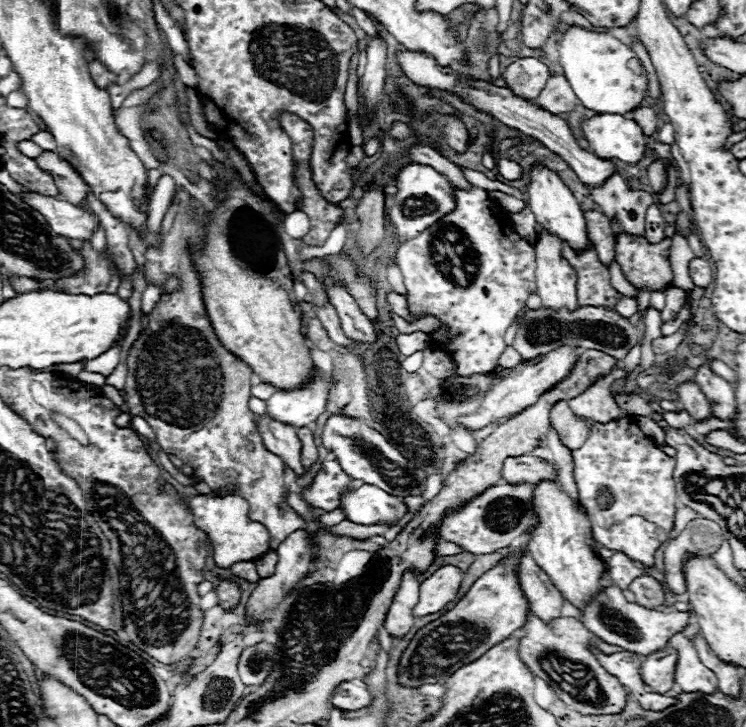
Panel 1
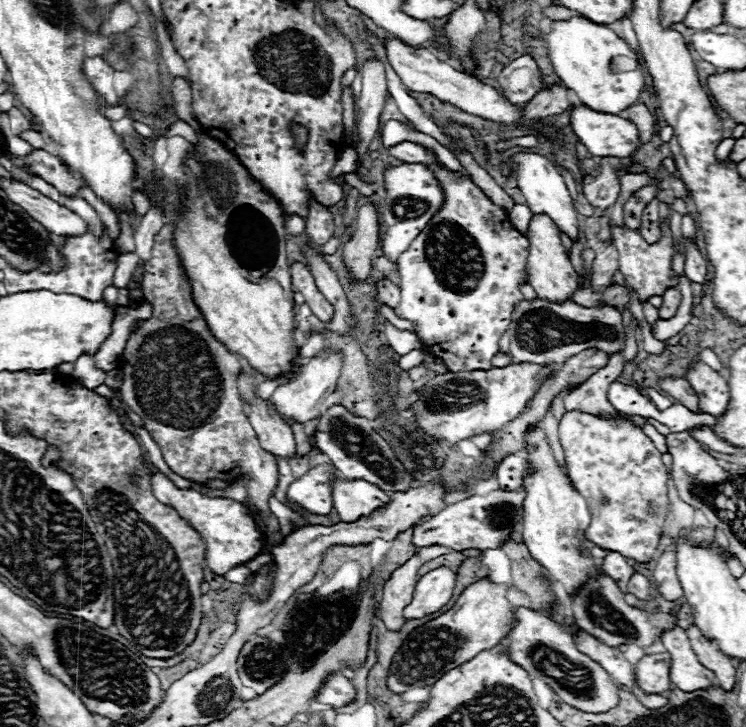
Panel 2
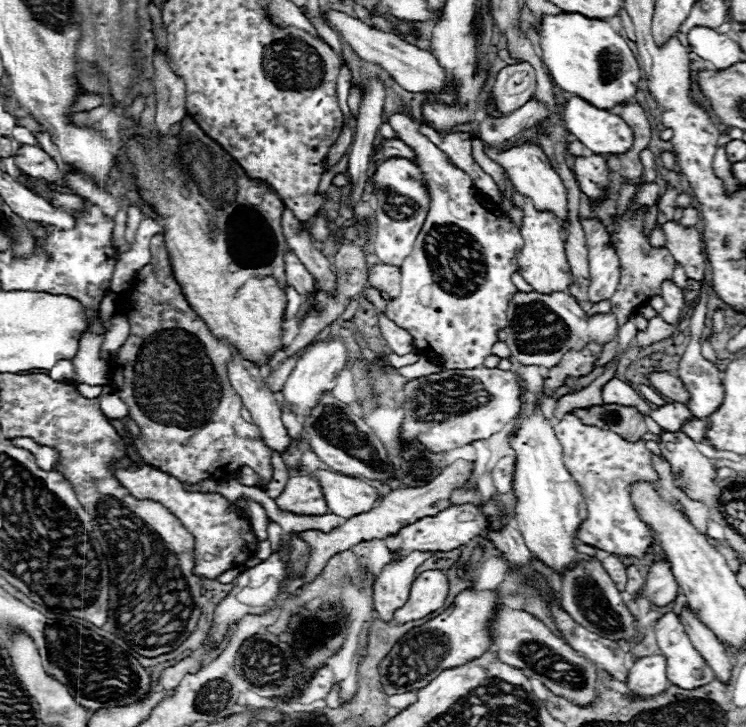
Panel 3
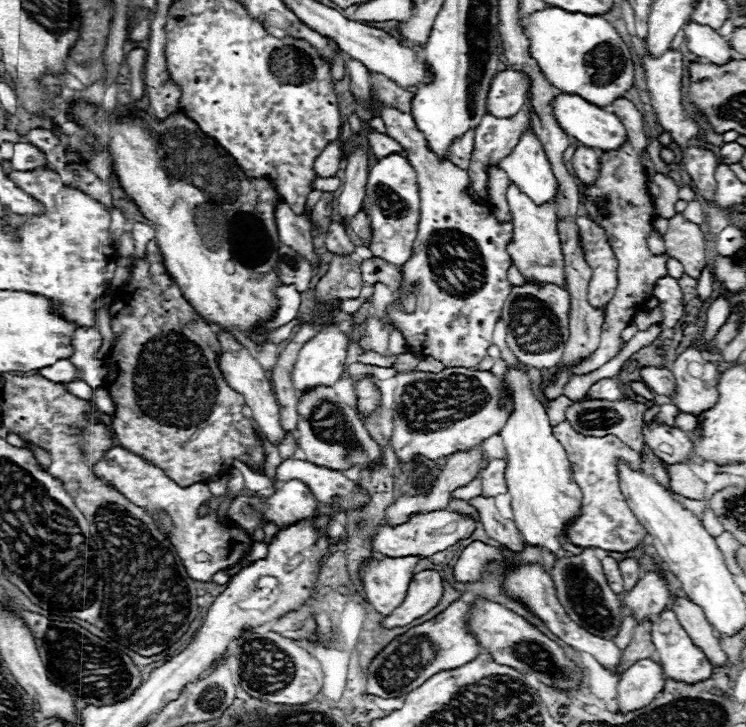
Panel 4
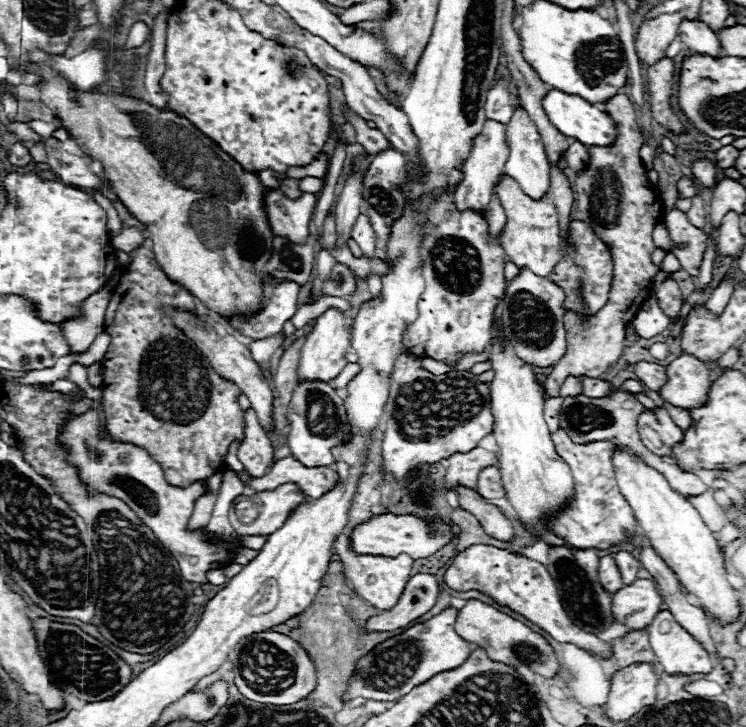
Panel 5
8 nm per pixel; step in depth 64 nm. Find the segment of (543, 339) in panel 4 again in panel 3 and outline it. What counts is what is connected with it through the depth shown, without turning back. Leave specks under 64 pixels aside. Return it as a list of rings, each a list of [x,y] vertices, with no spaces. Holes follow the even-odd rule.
[[[516,292],[512,302],[508,304],[506,334],[506,344],[520,364],[552,368],[568,350],[580,350],[588,342],[598,342],[600,346],[604,346],[606,342],[614,340],[618,336],[618,320],[612,312],[586,316],[578,302],[566,292]]]

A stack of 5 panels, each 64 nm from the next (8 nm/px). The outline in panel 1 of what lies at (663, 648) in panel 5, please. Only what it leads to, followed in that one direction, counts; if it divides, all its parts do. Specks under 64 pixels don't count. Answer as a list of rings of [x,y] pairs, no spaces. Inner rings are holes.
[[[676,634],[670,638],[668,646],[678,650],[678,664],[674,672],[674,682],[682,688],[682,692],[704,692],[704,694],[714,694],[718,690],[718,680],[708,670],[698,654],[692,642],[684,634]]]

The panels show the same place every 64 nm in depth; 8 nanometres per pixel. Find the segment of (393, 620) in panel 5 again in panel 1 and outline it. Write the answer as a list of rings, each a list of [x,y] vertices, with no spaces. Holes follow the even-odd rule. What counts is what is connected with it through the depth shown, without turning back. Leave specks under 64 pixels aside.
[[[442,566],[420,586],[420,600],[414,608],[414,616],[428,616],[440,612],[448,602],[452,602],[460,590],[464,572],[456,566]]]

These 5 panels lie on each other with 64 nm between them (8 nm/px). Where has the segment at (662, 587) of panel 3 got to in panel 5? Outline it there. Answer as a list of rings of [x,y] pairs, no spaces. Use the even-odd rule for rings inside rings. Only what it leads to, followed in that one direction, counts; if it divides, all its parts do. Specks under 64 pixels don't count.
[[[640,578],[612,594],[612,604],[618,624],[624,624],[628,630],[640,630],[646,628],[660,612],[662,596],[658,592],[658,584],[652,578]]]

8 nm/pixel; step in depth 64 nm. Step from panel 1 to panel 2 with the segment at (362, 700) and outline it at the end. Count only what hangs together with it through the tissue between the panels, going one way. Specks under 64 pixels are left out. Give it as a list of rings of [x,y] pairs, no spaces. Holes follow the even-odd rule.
[[[332,676],[326,686],[322,688],[320,696],[318,696],[318,702],[322,704],[330,704],[330,706],[346,706],[354,700],[356,696],[356,688],[352,684],[350,678],[344,678],[344,676]]]

